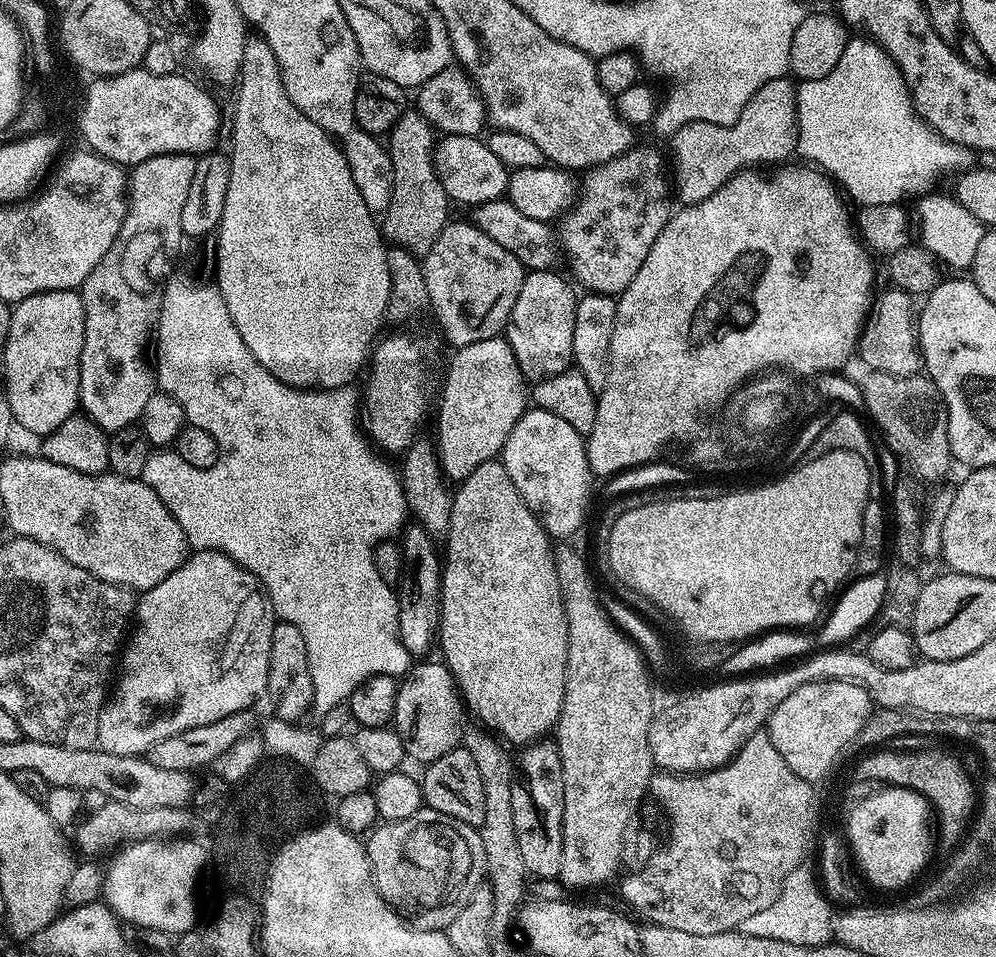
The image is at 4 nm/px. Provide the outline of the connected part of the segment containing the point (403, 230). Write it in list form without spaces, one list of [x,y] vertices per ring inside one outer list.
[[[408,110],[392,127],[386,140],[394,166],[394,194],[390,206],[382,213],[382,235],[389,245],[406,248],[417,258],[428,253],[430,246],[438,242],[438,234],[442,234],[450,222],[450,201],[442,182],[436,177],[432,136],[434,129],[428,119],[415,110]]]

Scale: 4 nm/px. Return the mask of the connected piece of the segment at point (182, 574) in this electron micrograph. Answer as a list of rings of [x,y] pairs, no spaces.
[[[196,550],[185,560],[184,565],[170,578],[162,578],[158,586],[143,593],[134,604],[134,627],[122,648],[118,660],[118,679],[114,691],[107,697],[98,718],[98,738],[96,743],[101,752],[122,754],[123,756],[144,756],[154,746],[154,742],[162,742],[162,738],[170,738],[170,734],[182,734],[186,730],[194,730],[194,726],[210,726],[210,722],[218,722],[218,718],[226,718],[230,714],[249,711],[259,696],[263,697],[268,690],[268,671],[270,670],[270,638],[274,638],[274,626],[278,617],[272,611],[272,604],[260,587],[260,579],[250,574],[238,562],[231,560],[221,552],[205,552]]]

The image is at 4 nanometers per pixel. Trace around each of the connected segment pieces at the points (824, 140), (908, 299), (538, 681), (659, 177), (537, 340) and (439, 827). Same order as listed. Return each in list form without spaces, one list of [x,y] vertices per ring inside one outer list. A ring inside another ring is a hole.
[[[871,38],[860,39],[864,40],[849,39],[842,58],[825,77],[803,82],[797,87],[796,147],[799,155],[827,172],[849,197],[852,195],[857,200],[857,205],[866,208],[898,204],[907,201],[907,196],[919,198],[931,193],[943,176],[971,169],[973,149],[940,136],[917,112],[908,83],[888,51]]]
[[[892,286],[889,292],[879,293],[858,345],[861,356],[874,372],[895,376],[915,376],[921,371],[920,338],[918,335],[918,304],[912,293]]]
[[[499,459],[482,462],[482,466],[474,466],[474,470],[465,480],[459,481],[452,498],[452,513],[450,526],[446,533],[448,553],[442,556],[442,575],[440,578],[440,631],[438,633],[438,648],[444,651],[443,663],[448,665],[452,676],[456,679],[456,687],[460,689],[461,697],[467,711],[481,720],[493,733],[499,734],[505,741],[526,746],[531,742],[553,731],[556,720],[562,710],[564,697],[564,675],[566,674],[566,650],[568,635],[566,634],[566,616],[562,606],[562,594],[558,586],[556,563],[553,545],[550,537],[541,526],[539,518],[530,510],[530,506],[518,494],[514,482],[510,482],[510,474],[506,474],[506,466]]]
[[[633,146],[627,152],[598,164],[595,168],[583,173],[584,185],[579,185],[578,195],[574,203],[564,212],[559,221],[558,244],[562,256],[568,259],[568,268],[572,271],[571,279],[581,289],[589,293],[600,292],[603,296],[619,297],[621,292],[634,282],[634,274],[642,270],[642,262],[646,262],[646,254],[650,254],[650,246],[662,234],[666,222],[672,217],[674,200],[670,195],[669,177],[664,177],[664,160],[652,148]]]
[[[532,270],[525,275],[522,290],[518,290],[518,302],[514,302],[514,310],[508,319],[506,339],[518,358],[525,381],[545,380],[573,367],[574,314],[578,292],[565,280],[556,270]]]
[[[427,806],[414,818],[384,822],[373,828],[366,851],[380,897],[403,914],[412,927],[427,932],[447,930],[462,906],[470,902],[470,894],[486,880],[479,831]]]

